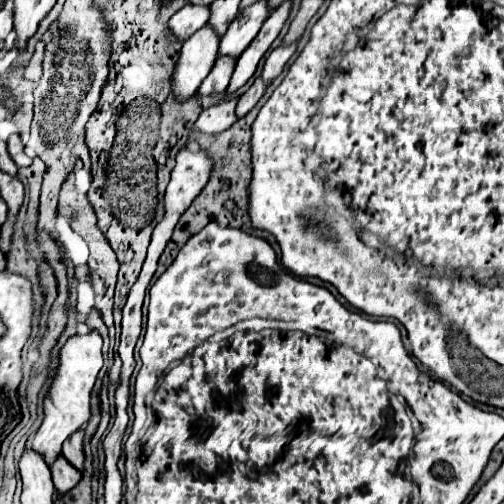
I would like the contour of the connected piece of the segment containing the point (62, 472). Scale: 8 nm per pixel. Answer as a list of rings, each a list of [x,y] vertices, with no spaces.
[[[59,454],[55,458],[55,464],[51,464],[49,468],[53,474],[53,484],[59,494],[65,494],[67,490],[71,490],[81,478],[81,472],[75,466],[71,466],[63,454]]]

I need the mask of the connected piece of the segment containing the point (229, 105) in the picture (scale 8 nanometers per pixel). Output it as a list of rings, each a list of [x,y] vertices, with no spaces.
[[[227,100],[227,102],[221,102],[217,106],[203,110],[201,116],[197,118],[193,130],[209,134],[209,136],[225,132],[235,122],[235,104],[237,104],[237,100]]]

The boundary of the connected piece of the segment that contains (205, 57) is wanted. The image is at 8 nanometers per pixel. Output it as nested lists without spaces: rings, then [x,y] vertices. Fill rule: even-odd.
[[[203,26],[187,42],[183,42],[171,76],[171,92],[175,100],[189,100],[195,96],[197,88],[207,78],[217,60],[217,46],[219,36],[211,26]]]

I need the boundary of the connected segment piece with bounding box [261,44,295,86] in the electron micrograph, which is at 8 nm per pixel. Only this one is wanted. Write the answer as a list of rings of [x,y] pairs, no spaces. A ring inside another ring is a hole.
[[[291,44],[291,46],[279,46],[279,48],[275,48],[271,54],[269,54],[269,58],[265,60],[265,66],[263,66],[263,70],[261,70],[261,78],[263,78],[263,82],[269,86],[279,74],[281,74],[281,70],[283,70],[283,66],[287,64],[287,60],[291,58],[291,54],[295,52],[295,44]]]

